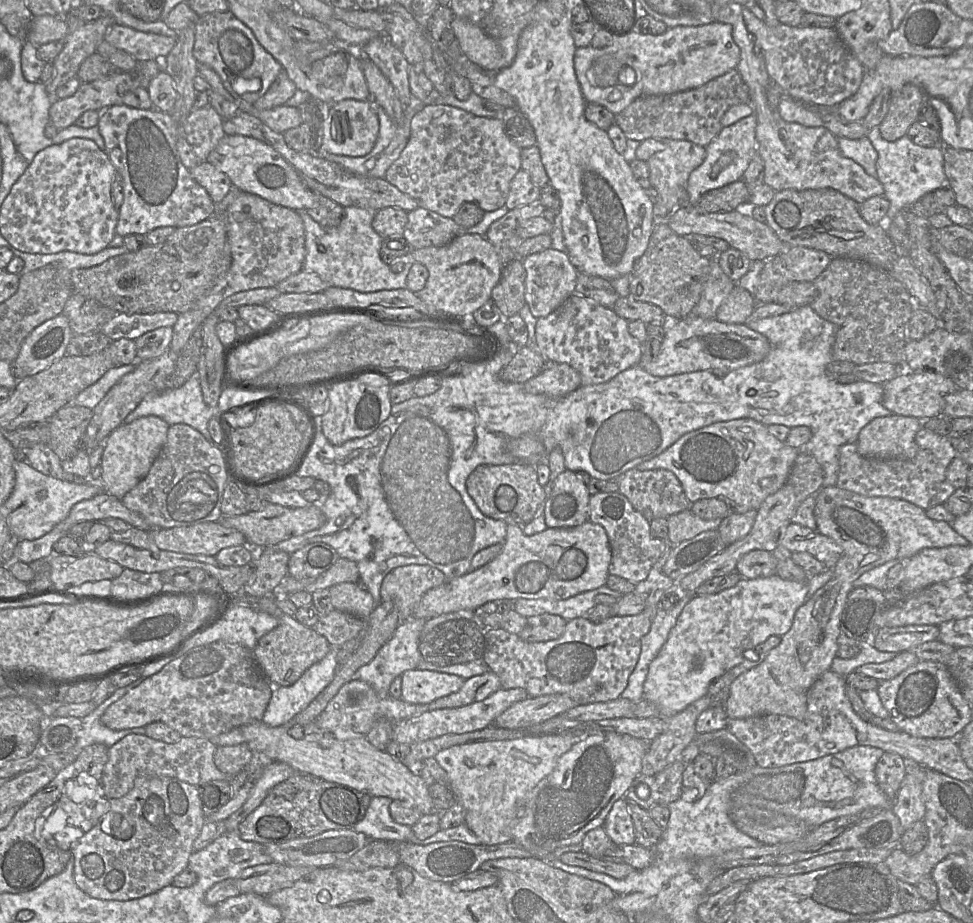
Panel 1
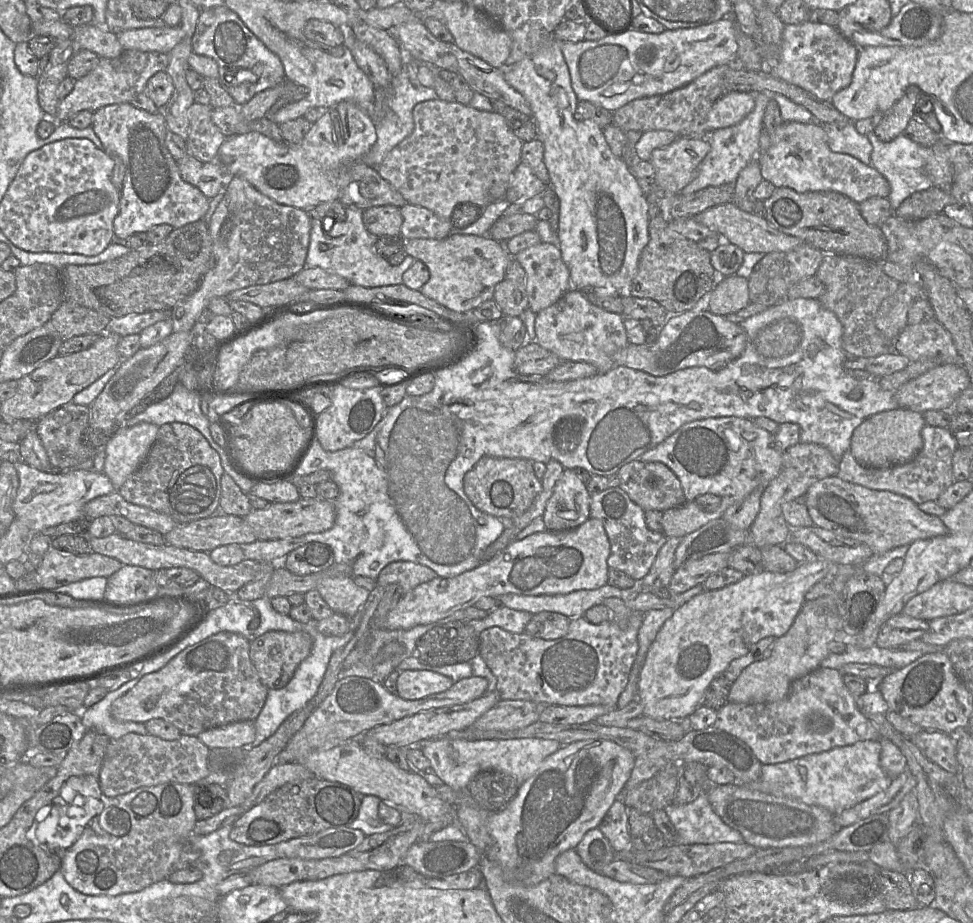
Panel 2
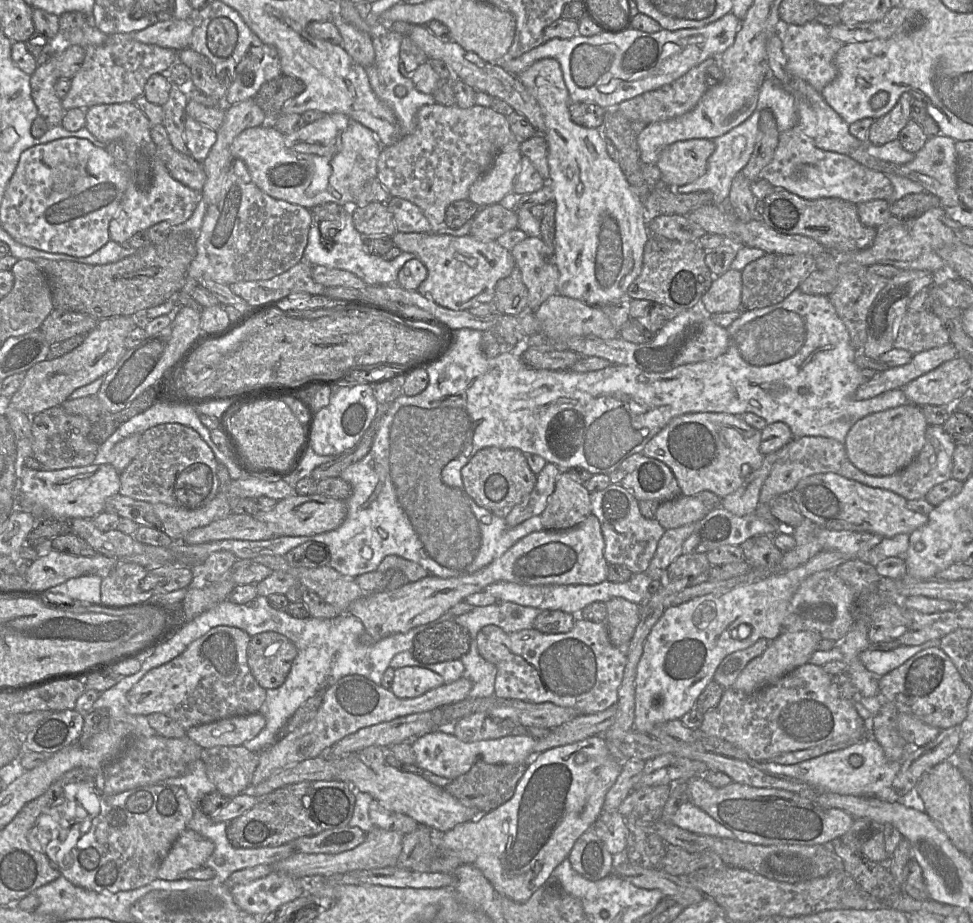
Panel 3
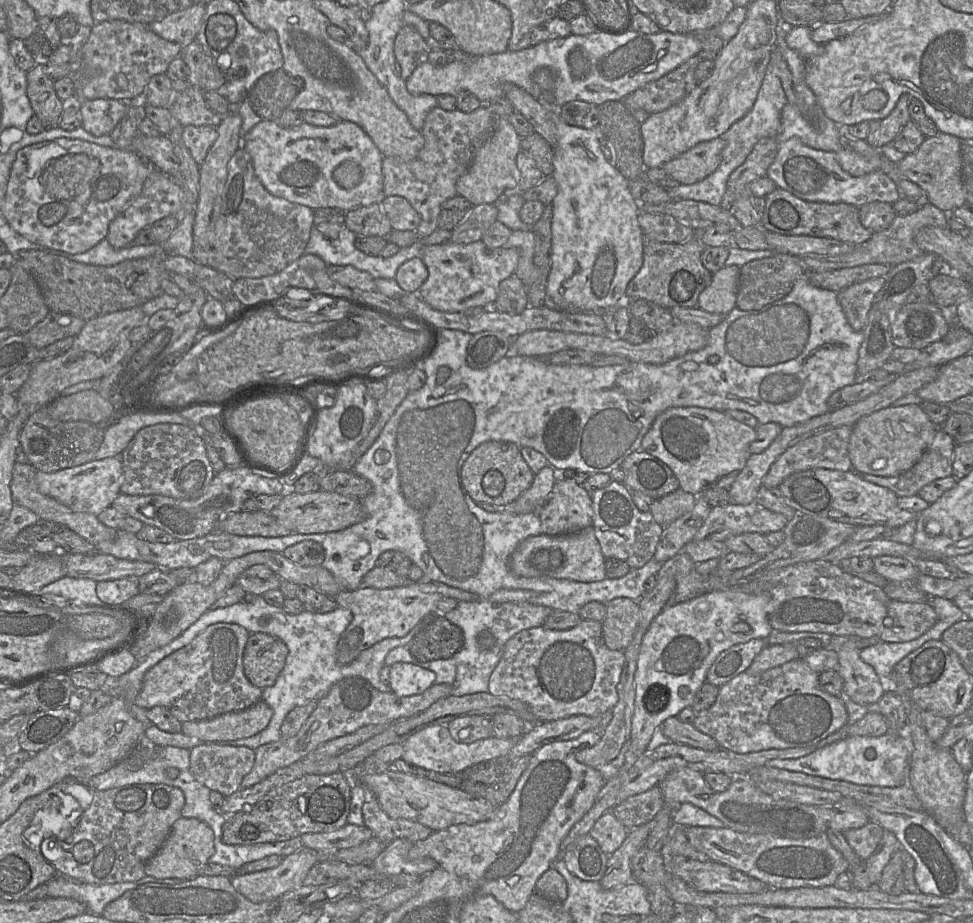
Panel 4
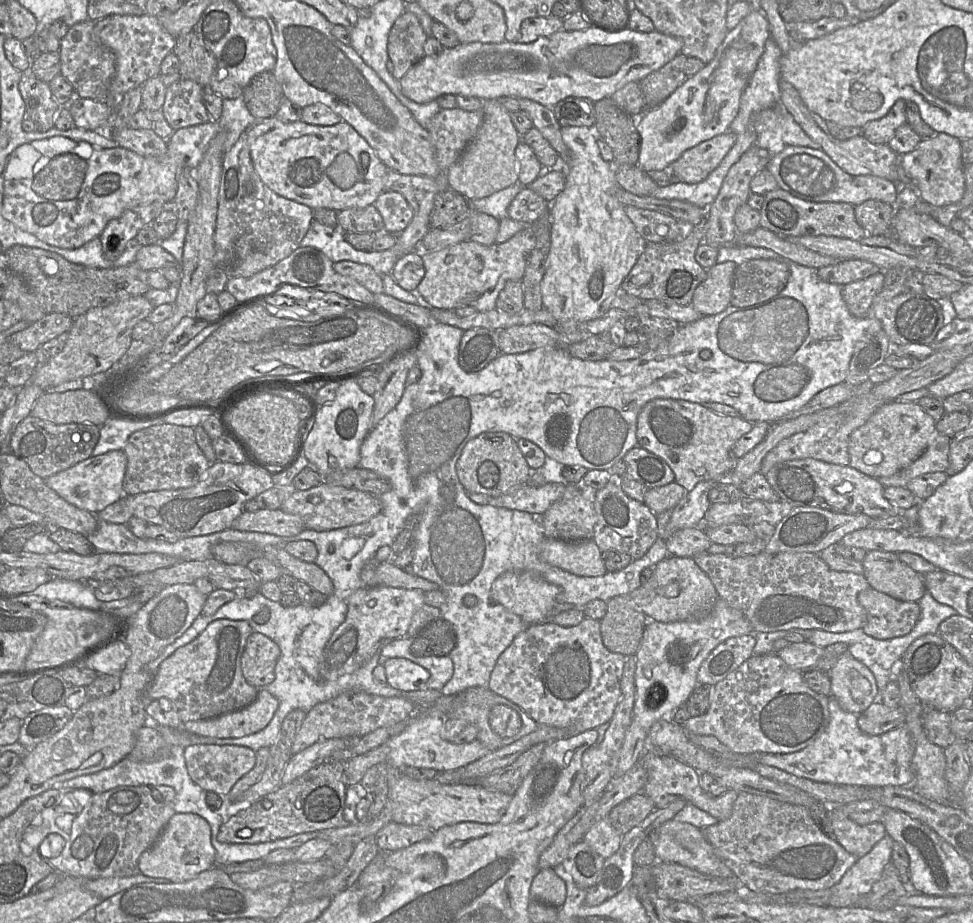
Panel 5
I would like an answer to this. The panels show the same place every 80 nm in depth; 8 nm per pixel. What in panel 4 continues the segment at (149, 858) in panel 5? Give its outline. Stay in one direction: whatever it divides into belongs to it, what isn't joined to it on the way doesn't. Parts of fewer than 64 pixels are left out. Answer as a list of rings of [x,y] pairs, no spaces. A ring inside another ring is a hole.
[[[180,817],[172,826],[167,839],[146,863],[145,874],[158,879],[189,880],[201,875],[215,852],[212,829],[196,818]]]

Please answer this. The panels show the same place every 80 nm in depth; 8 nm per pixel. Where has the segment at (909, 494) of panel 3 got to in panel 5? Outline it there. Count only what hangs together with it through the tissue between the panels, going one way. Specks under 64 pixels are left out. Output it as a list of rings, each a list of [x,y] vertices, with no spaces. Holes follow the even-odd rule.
[[[937,433],[923,454],[910,466],[891,477],[877,480],[883,487],[907,487],[914,478],[927,473],[945,472],[949,467],[951,437]]]

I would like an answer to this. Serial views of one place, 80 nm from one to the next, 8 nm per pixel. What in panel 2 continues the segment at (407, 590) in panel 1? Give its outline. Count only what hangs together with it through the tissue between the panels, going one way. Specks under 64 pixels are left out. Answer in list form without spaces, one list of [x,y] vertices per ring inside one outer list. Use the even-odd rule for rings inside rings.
[[[395,561],[386,565],[380,572],[377,584],[388,586],[389,584],[397,583],[403,589],[403,594],[411,591],[419,584],[428,582],[434,578],[438,577],[437,573],[427,566],[422,564],[414,563],[411,561]]]

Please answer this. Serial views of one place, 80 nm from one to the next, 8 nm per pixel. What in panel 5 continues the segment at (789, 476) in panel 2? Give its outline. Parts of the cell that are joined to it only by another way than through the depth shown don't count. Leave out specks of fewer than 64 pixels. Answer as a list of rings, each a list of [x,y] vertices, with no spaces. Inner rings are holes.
[[[867,380],[854,386],[853,396],[845,402],[825,410],[822,410],[823,418],[806,431],[794,434],[782,440],[765,457],[760,472],[765,476],[777,463],[787,460],[813,458],[830,464],[842,466],[850,465],[848,445],[850,435],[880,408],[882,403],[874,398],[874,385]]]

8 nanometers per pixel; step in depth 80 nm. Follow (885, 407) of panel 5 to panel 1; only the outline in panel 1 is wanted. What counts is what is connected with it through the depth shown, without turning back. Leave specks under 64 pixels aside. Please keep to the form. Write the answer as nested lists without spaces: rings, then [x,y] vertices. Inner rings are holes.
[[[878,417],[861,429],[857,448],[865,457],[911,459],[918,452],[915,435],[920,429],[920,420],[915,417]]]

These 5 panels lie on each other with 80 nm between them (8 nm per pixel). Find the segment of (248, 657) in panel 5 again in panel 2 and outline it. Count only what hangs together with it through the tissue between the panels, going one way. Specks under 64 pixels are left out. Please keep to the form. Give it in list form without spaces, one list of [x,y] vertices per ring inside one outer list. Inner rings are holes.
[[[269,631],[250,641],[250,658],[261,682],[268,689],[286,686],[301,662],[312,650],[313,640],[306,631]]]

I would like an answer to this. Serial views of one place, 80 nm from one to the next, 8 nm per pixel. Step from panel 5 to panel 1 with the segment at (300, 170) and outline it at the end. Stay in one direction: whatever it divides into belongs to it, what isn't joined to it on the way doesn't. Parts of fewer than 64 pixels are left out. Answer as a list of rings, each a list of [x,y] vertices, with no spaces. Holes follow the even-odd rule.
[[[345,99],[332,104],[323,120],[321,151],[336,155],[362,157],[374,147],[378,132],[379,119],[372,99]],[[225,135],[206,161],[226,174],[233,187],[292,210],[315,207],[323,196],[309,188],[299,173],[271,146],[252,137]]]

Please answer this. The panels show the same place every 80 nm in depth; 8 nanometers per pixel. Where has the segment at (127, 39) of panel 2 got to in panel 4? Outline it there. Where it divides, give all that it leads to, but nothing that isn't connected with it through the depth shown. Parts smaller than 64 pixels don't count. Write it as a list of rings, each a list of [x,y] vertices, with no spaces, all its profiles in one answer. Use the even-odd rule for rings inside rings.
[[[193,3],[189,8],[179,9],[163,20],[151,23],[149,27],[161,38],[178,43],[182,47],[187,46],[196,39],[205,7],[204,4]]]

